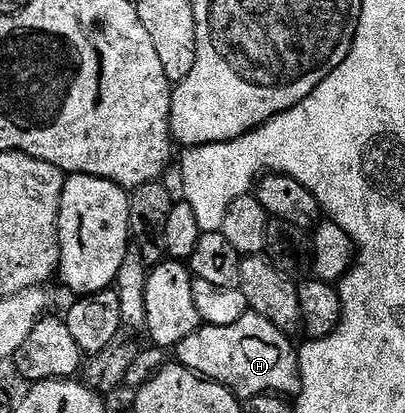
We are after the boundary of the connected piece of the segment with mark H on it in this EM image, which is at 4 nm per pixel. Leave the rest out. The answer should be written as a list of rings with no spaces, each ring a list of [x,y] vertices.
[[[249,313],[238,317],[234,325],[202,325],[175,347],[174,359],[203,379],[221,383],[237,397],[269,393],[292,397],[300,390],[300,356],[288,339],[291,338],[266,321],[266,317]]]

